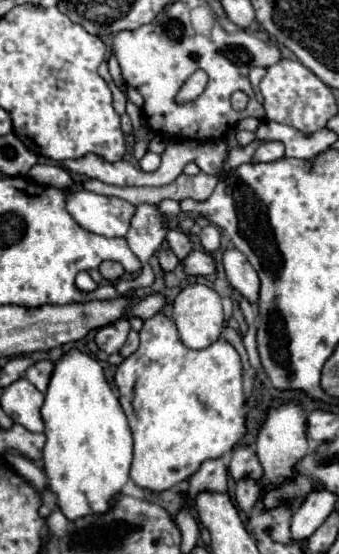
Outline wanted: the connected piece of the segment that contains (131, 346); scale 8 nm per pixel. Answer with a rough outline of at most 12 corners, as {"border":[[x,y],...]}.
{"border":[[135,330],[129,332],[129,338],[119,354],[123,358],[137,350],[139,334]]}

